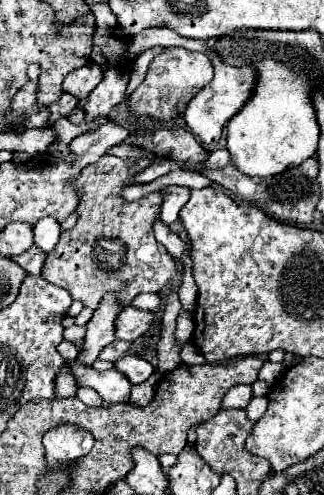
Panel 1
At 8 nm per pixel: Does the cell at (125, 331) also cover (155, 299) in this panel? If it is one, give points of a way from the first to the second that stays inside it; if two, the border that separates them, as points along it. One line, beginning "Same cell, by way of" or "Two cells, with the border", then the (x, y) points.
Two cells, with the border (131, 305), (133, 305), (135, 308), (140, 308), (141, 310), (154, 311)

